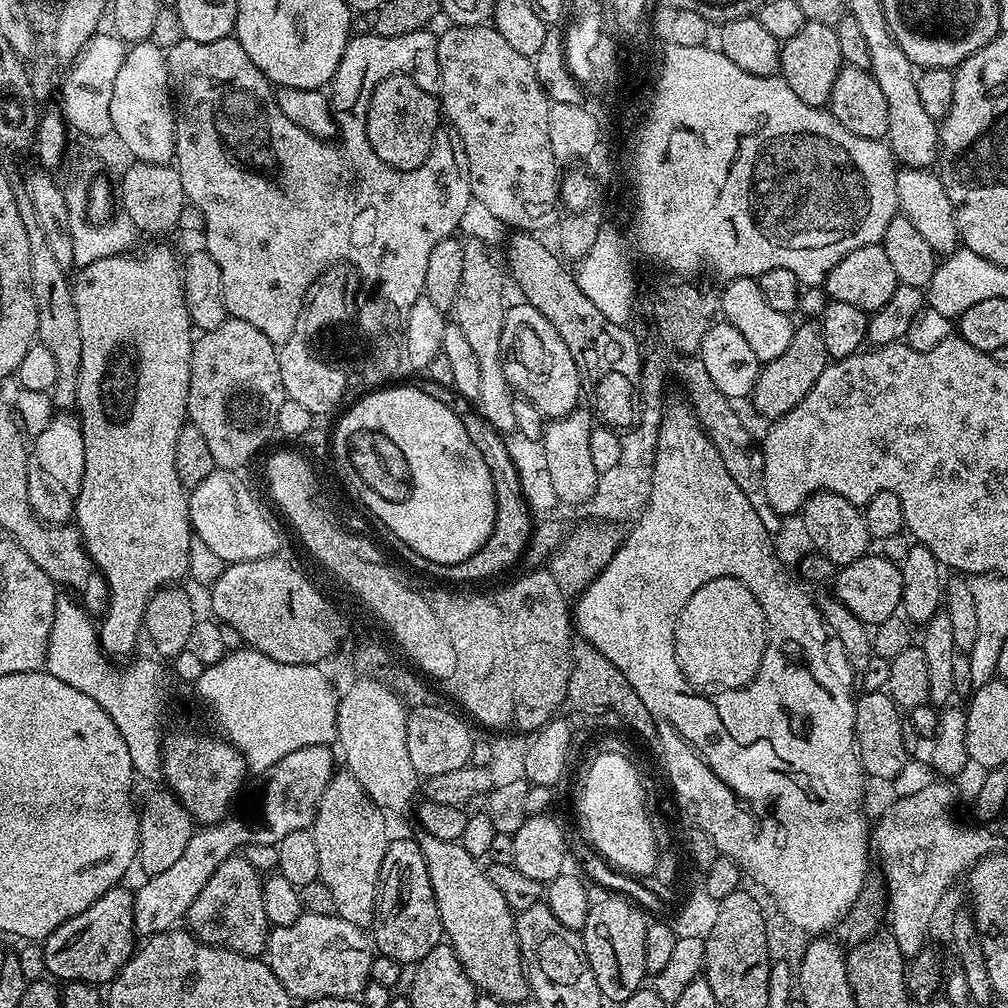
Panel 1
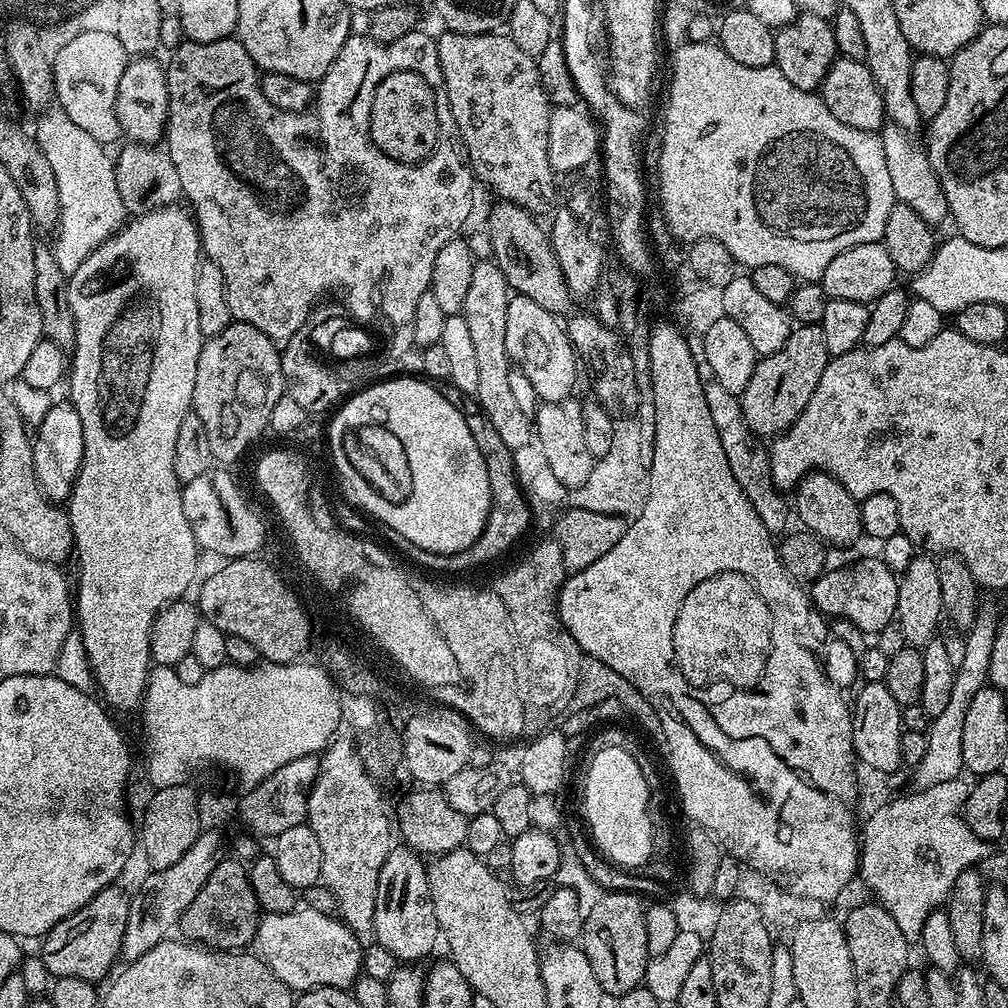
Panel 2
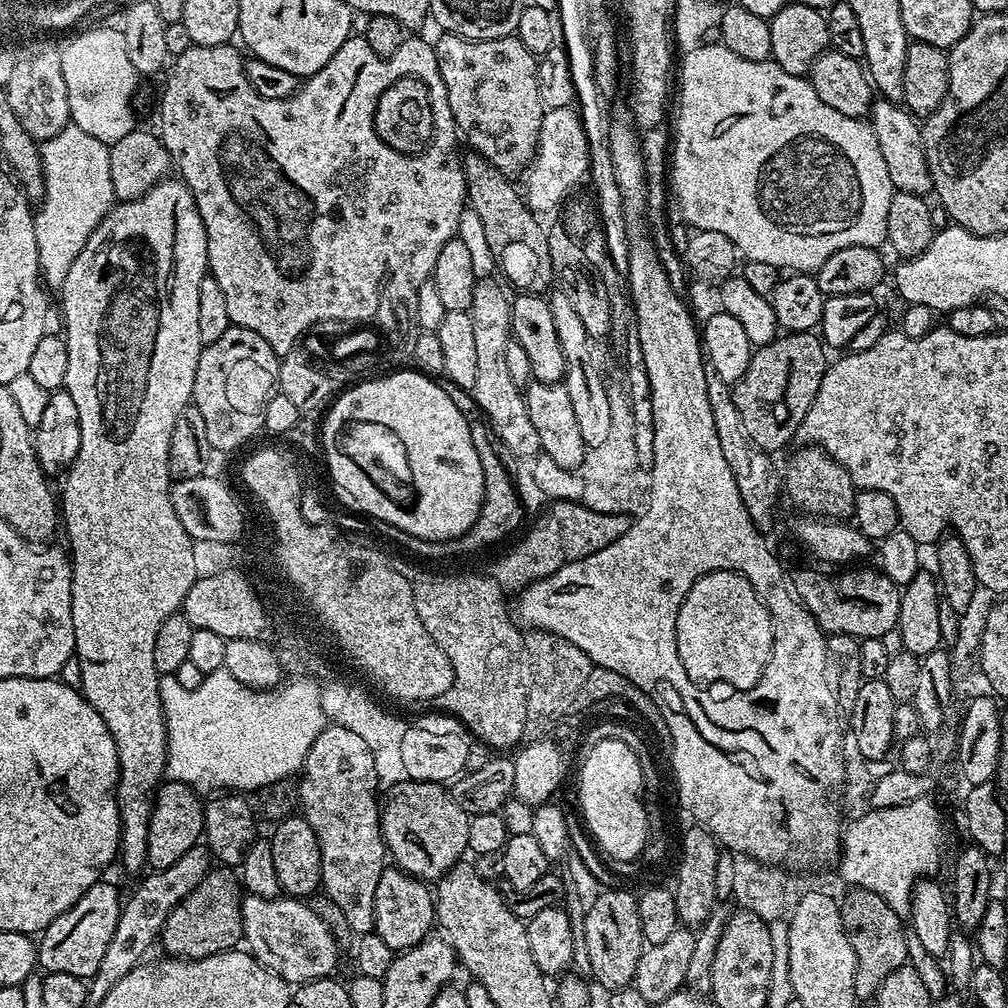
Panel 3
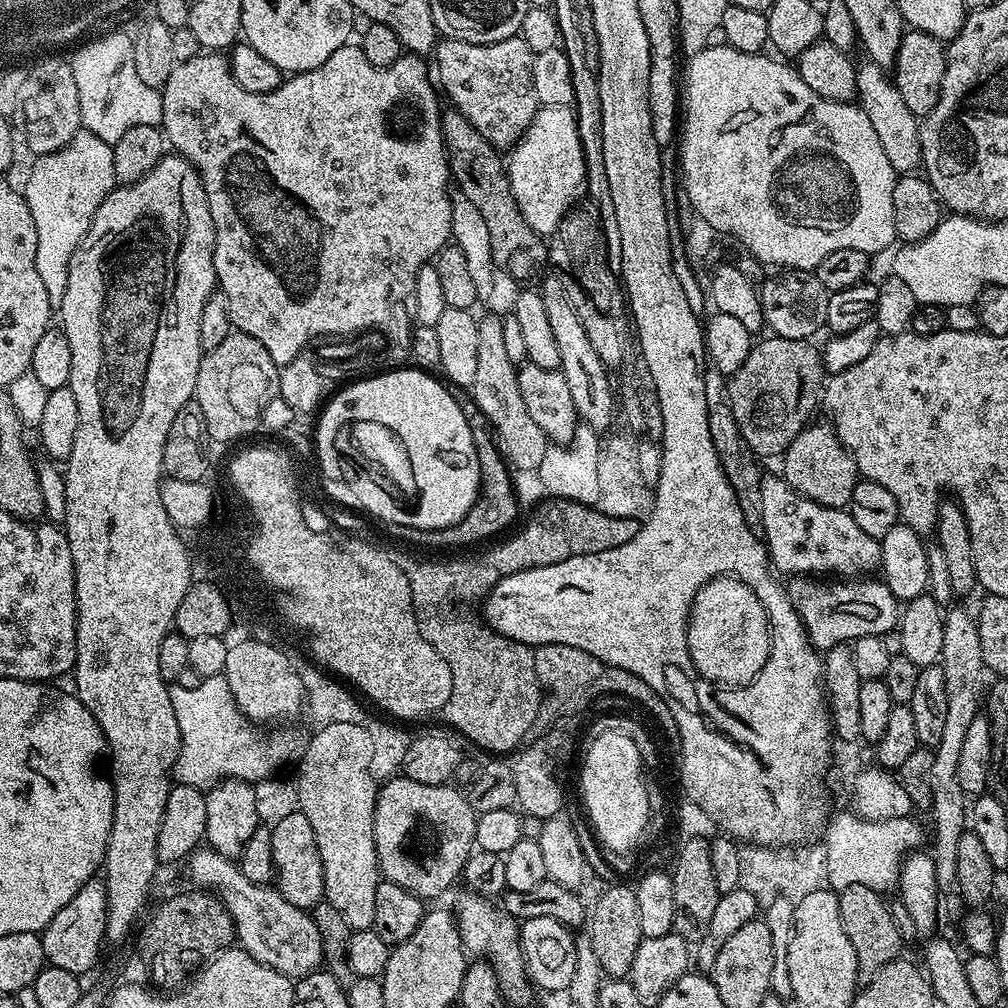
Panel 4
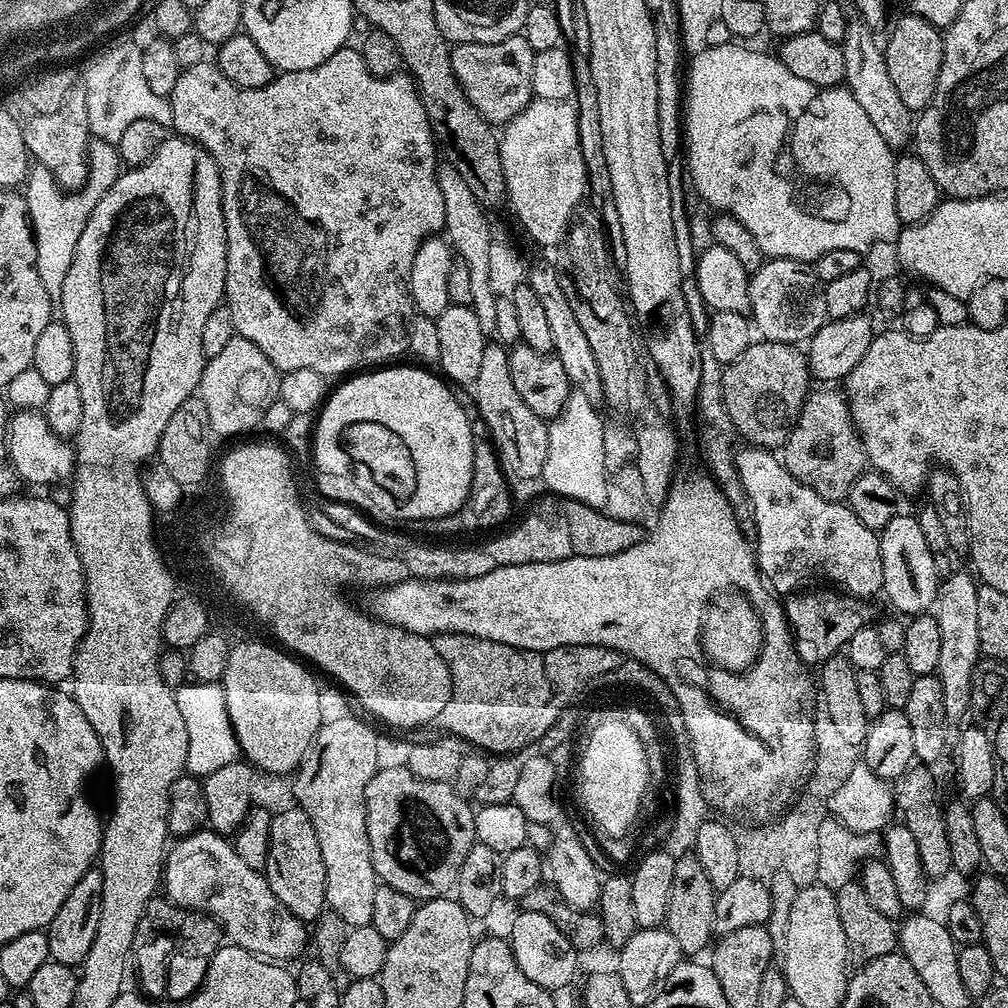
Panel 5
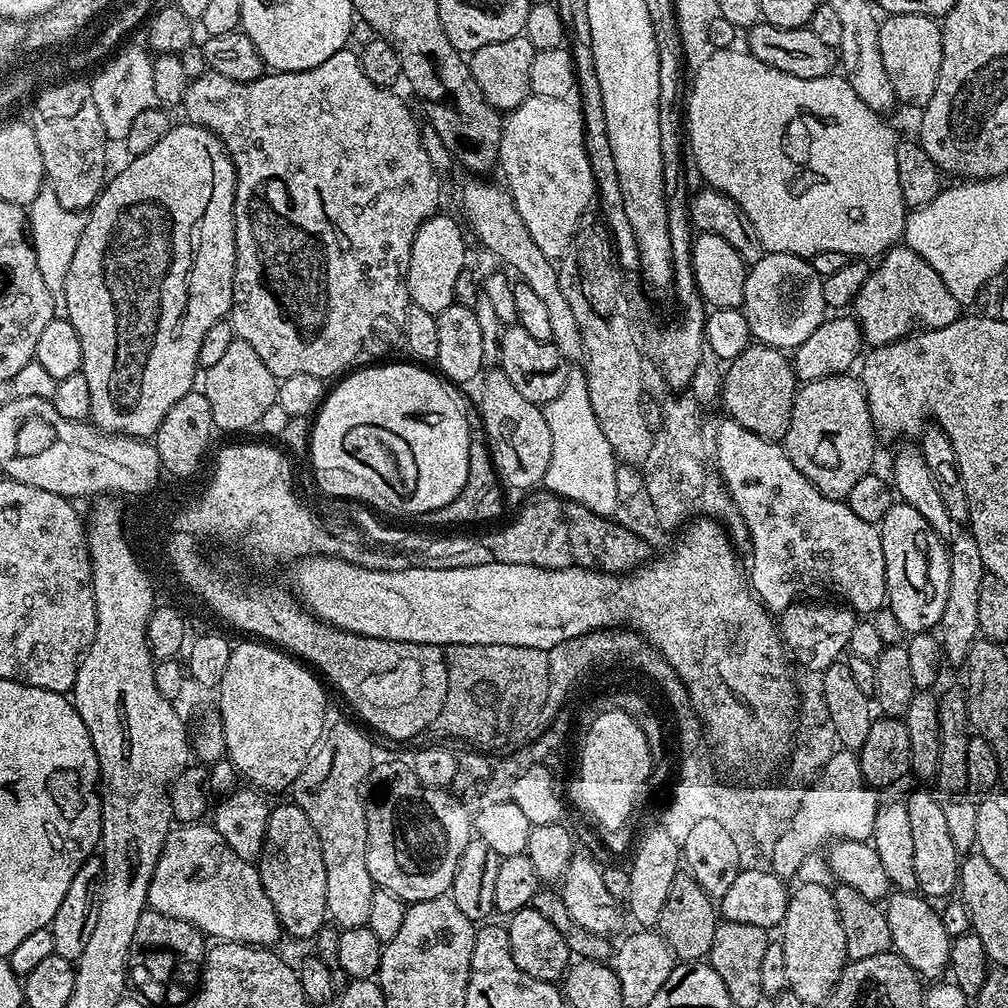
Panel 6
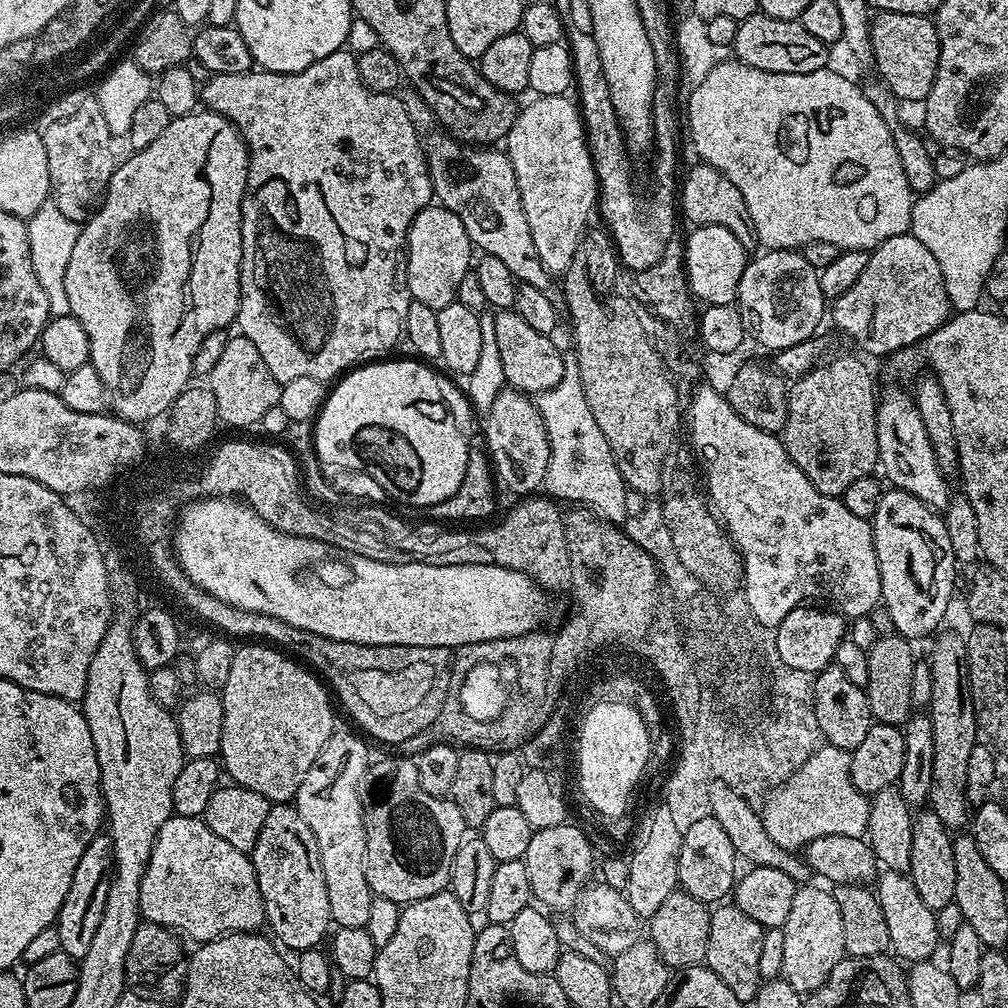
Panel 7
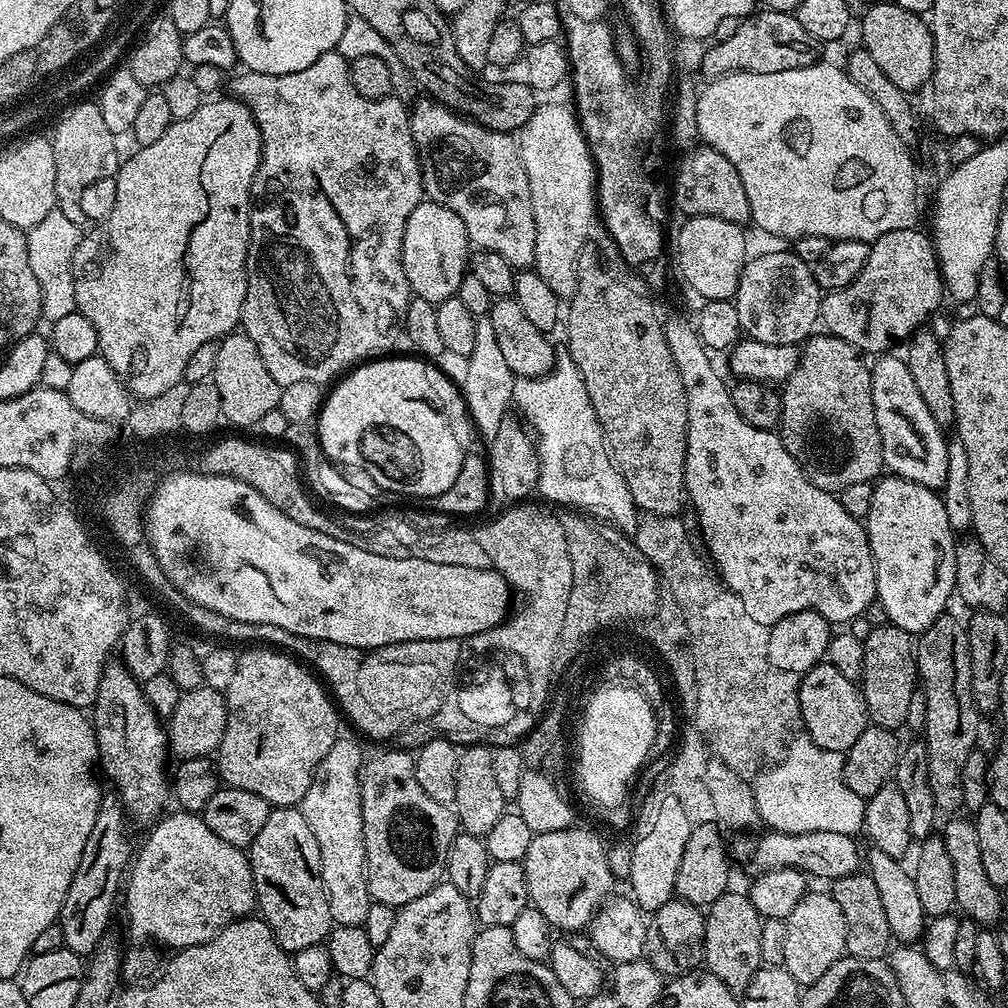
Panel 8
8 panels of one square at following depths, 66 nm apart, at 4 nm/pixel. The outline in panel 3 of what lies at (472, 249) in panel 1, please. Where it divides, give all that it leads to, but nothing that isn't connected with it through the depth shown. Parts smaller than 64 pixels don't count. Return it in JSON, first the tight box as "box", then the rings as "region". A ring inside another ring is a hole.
{"box":[470,279,541,457],"region":[[[481,279],[475,286],[470,314],[478,359],[477,377],[470,389],[472,396],[499,443],[518,456],[533,457],[541,451],[538,430],[535,429],[529,411],[525,408],[523,391],[511,382],[506,361],[506,348],[509,346],[512,332],[512,308],[509,297],[506,298],[493,279]]]}

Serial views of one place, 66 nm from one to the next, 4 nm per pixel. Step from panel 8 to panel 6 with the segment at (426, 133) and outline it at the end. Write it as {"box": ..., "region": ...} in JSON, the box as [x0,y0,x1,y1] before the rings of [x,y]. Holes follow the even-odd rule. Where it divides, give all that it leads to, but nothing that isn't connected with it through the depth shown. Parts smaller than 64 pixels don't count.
{"box":[460,178,584,362],"region":[[[488,178],[469,180],[472,181],[460,192],[460,204],[464,207],[464,216],[468,219],[473,234],[502,263],[509,264],[509,266],[504,266],[511,269],[523,284],[531,286],[538,293],[538,299],[545,304],[550,317],[551,343],[556,345],[556,349],[569,362],[579,361],[584,355],[582,330],[578,330],[578,322],[570,310],[570,302],[566,302],[566,294],[562,294],[557,265],[550,258],[546,258],[546,254],[542,254],[542,250],[538,250],[534,238],[530,238],[530,230],[526,230],[526,222],[522,222],[522,214],[518,214],[507,187],[501,186],[499,183],[497,183],[498,185],[491,184]]]}

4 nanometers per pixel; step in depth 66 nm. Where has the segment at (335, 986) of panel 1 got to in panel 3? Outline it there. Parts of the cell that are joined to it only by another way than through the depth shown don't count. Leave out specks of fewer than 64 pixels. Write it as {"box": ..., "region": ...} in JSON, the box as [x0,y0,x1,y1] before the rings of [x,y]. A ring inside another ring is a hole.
{"box":[240,894,341,986],"region":[[[248,894],[241,899],[240,905],[247,947],[259,964],[265,964],[271,972],[282,977],[289,986],[308,984],[312,980],[327,980],[335,973],[332,971],[335,970],[336,963],[340,960],[341,949],[330,934],[326,922],[322,922],[322,918],[318,918],[318,914],[314,914],[314,910],[303,899],[277,898],[271,900]]]}

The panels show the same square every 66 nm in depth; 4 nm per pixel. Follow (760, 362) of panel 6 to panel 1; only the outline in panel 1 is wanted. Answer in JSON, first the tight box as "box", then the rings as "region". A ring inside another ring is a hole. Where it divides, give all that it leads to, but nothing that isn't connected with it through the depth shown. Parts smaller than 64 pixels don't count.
{"box":[750,318,830,418],"region":[[[808,318],[803,322],[805,324],[797,323],[793,327],[790,346],[786,346],[786,350],[778,354],[778,358],[767,361],[761,367],[760,377],[756,388],[752,391],[750,403],[762,415],[768,416],[767,418],[784,416],[790,410],[794,410],[794,406],[798,406],[798,402],[802,402],[802,398],[810,394],[810,386],[818,382],[818,374],[822,374],[822,370],[830,362],[819,319]]]}

